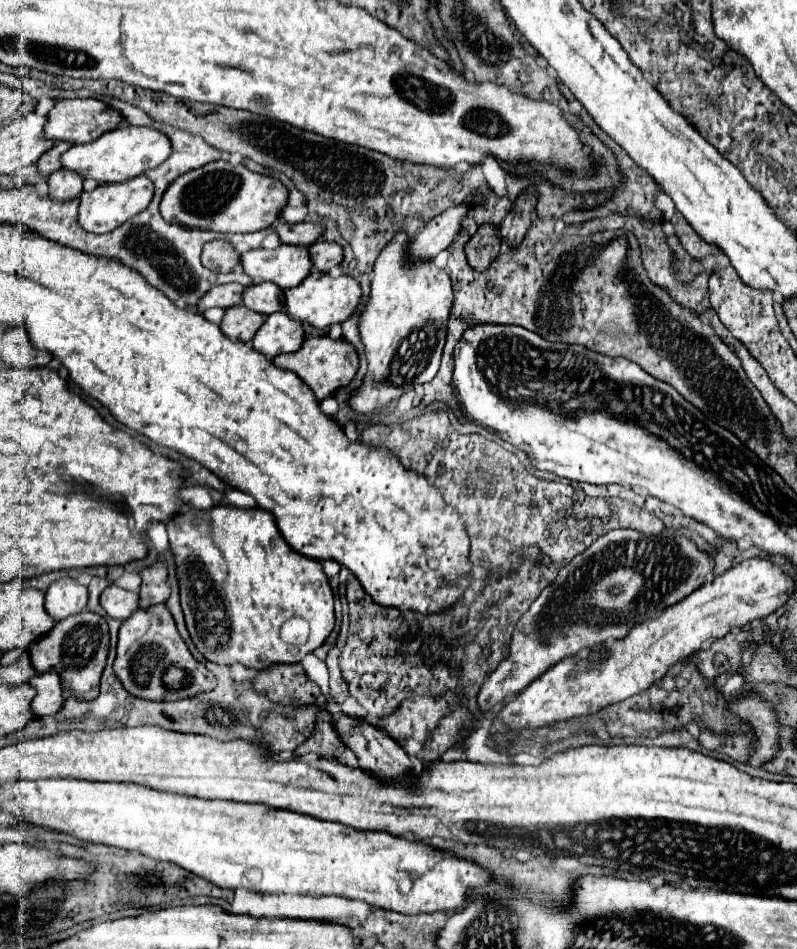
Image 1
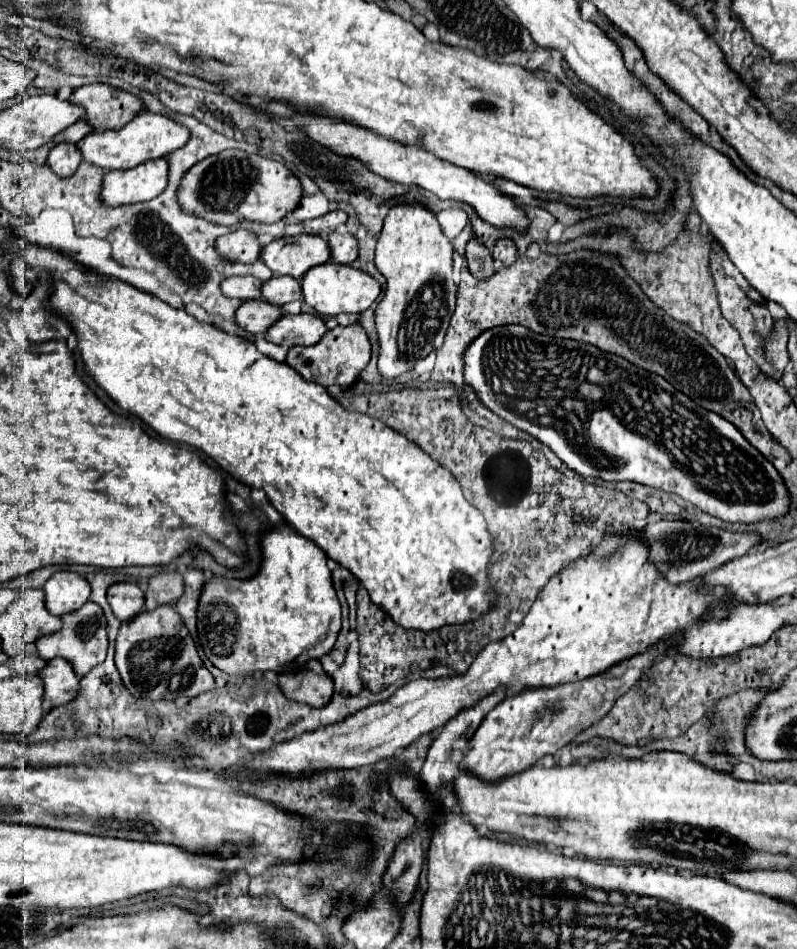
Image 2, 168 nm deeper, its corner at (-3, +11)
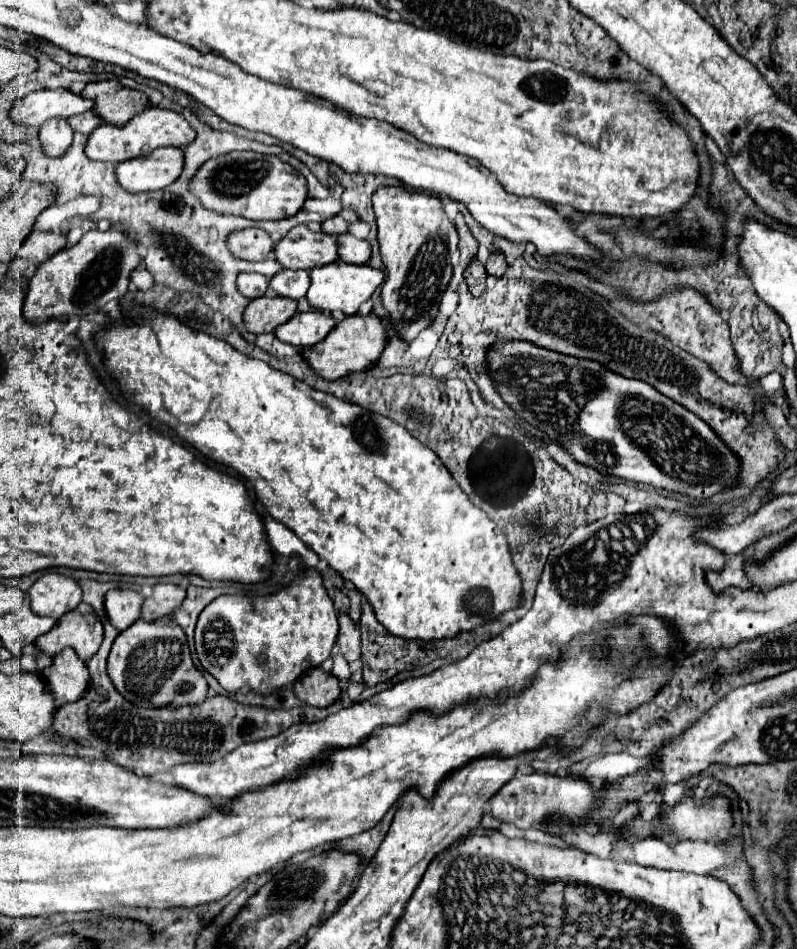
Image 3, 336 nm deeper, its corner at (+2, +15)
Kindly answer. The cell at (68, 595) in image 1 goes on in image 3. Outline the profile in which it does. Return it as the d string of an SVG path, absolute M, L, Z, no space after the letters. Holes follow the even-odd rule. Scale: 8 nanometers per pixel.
M45 573L29 589L29 599L33 613L61 619L81 603L81 587L61 573Z

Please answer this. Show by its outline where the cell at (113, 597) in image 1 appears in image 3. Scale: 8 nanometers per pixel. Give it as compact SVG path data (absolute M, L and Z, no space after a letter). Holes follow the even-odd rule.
M111 589L105 595L105 611L115 629L125 631L141 615L143 595L129 589Z

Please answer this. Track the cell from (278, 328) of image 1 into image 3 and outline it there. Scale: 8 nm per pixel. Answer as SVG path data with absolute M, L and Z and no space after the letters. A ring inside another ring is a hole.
M309 311L293 315L285 325L275 329L275 335L289 345L295 347L313 347L315 343L323 341L329 331L337 325L337 321L323 313L323 311Z

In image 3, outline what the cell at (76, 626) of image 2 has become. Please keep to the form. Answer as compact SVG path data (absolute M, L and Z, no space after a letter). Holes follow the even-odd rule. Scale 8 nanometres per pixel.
M81 603L77 605L77 609L63 615L49 633L37 637L35 645L51 657L61 653L65 647L71 647L83 661L87 661L97 653L101 641L103 641L101 621L97 619L89 605Z

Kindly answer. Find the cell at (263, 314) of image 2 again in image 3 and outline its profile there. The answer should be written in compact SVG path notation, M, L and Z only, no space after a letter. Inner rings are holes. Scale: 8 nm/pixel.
M257 297L245 309L245 327L251 333L269 333L297 313L297 301L287 297Z

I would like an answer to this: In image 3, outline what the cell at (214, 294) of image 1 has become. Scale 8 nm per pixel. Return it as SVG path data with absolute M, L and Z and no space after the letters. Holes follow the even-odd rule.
M245 271L245 273L239 273L237 287L247 299L257 299L257 297L263 297L267 293L269 279L263 277L261 273L247 273Z

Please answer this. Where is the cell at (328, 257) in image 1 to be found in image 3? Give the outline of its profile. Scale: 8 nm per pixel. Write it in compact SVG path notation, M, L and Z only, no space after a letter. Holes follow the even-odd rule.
M343 233L337 237L339 257L345 263L367 263L371 257L371 245L365 239L357 239L351 233Z

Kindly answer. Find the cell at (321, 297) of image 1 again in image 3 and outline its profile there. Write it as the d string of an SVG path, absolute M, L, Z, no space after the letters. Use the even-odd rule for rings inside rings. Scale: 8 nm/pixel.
M343 261L323 265L321 269L311 269L309 275L311 287L307 291L307 299L311 307L319 311L341 311L345 315L355 315L359 311L359 305L365 303L385 279L385 273L381 269L373 269L369 265L349 265Z

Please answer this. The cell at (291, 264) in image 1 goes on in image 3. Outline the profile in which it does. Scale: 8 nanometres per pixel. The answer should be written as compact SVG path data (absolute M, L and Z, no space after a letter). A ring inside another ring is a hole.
M297 225L291 229L283 241L275 245L277 261L279 263L299 263L299 265L283 265L285 269L315 269L313 265L329 265L339 259L337 253L337 239L323 233L311 231L307 225Z

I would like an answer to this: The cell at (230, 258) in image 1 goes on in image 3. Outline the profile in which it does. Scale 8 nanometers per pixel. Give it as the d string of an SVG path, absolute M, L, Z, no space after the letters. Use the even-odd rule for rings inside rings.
M245 229L229 235L229 251L245 261L263 261L273 251L273 241L263 229Z

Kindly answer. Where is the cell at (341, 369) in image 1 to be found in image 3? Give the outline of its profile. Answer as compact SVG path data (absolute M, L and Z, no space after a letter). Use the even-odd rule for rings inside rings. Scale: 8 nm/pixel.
M375 313L369 315L351 315L345 317L321 343L305 349L303 357L315 369L317 375L325 379L341 379L355 371L365 371L373 367L387 345L387 333L381 325L381 319Z

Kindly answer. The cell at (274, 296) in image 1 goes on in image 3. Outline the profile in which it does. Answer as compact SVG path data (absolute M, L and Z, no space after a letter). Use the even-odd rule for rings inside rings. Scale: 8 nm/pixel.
M289 269L279 271L269 283L269 291L273 295L289 299L305 297L307 289L309 289L309 273L289 273Z

